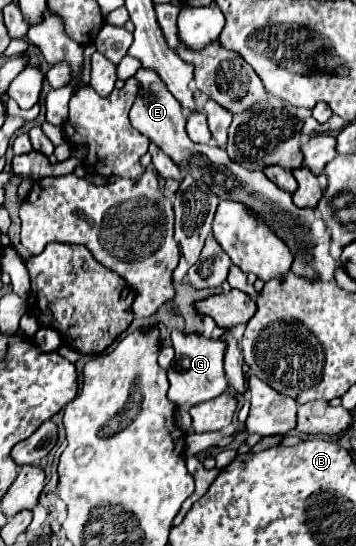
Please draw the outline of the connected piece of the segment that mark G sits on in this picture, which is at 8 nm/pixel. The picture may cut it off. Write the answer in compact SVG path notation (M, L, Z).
M173 330L171 338L175 348L175 358L169 366L169 400L177 406L195 406L223 394L229 386L223 368L227 342L211 340L199 334L185 334L181 330Z

